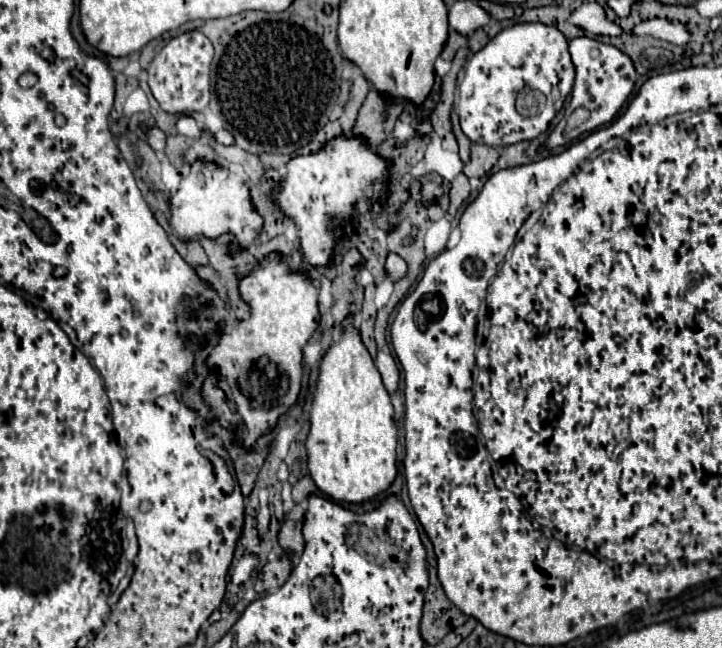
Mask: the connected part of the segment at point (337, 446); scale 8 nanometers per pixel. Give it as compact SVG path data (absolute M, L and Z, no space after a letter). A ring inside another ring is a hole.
M353 317L343 321L343 339L339 345L331 347L321 361L321 373L317 381L317 391L311 409L311 431L307 437L307 453L309 453L309 473L319 491L339 503L359 505L387 491L397 477L397 425L395 411L389 399L387 389L383 387L381 375L361 343L359 331L353 323Z

